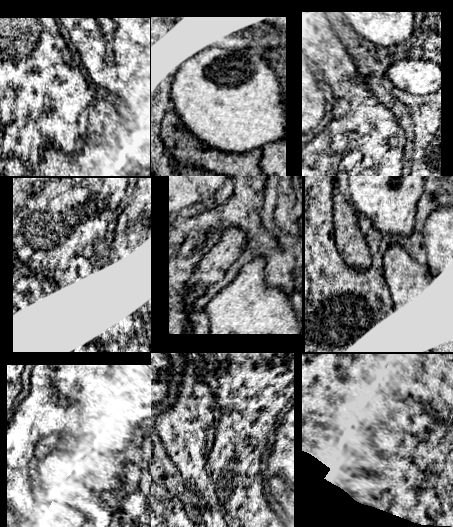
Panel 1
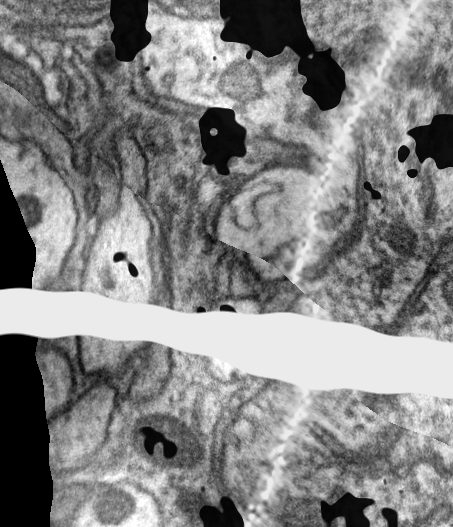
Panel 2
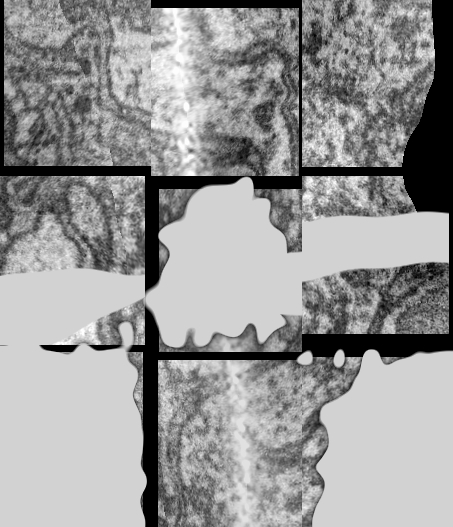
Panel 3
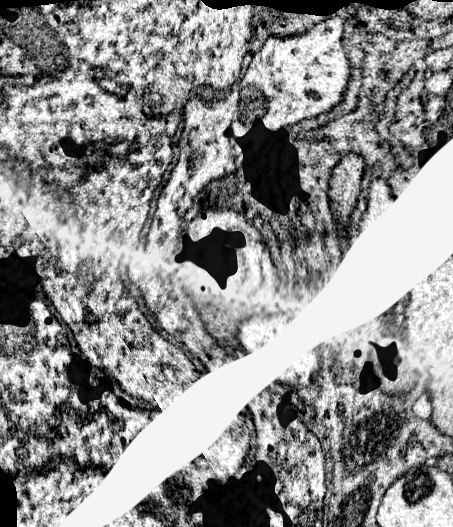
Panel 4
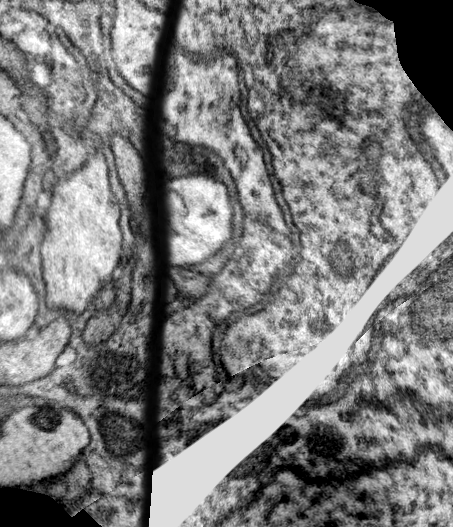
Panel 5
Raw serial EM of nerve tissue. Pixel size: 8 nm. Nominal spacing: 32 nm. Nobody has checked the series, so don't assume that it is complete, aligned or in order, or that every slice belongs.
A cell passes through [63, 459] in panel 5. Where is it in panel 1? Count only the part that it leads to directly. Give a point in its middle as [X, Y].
[226, 96]

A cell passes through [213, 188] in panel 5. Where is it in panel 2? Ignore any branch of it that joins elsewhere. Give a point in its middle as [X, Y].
[276, 204]

